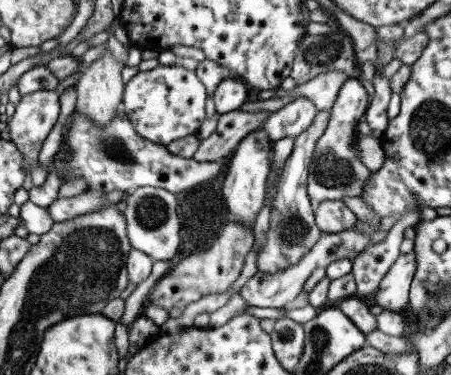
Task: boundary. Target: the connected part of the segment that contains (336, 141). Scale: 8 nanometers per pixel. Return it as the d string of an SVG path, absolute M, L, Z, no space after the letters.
M347 77L329 110L327 125L323 134L315 142L309 162L306 194L309 202L312 202L312 210L316 204L325 200L336 200L344 196L361 196L371 170L358 158L354 144L356 135L354 127L362 120L368 105L369 97L362 84L355 78Z

